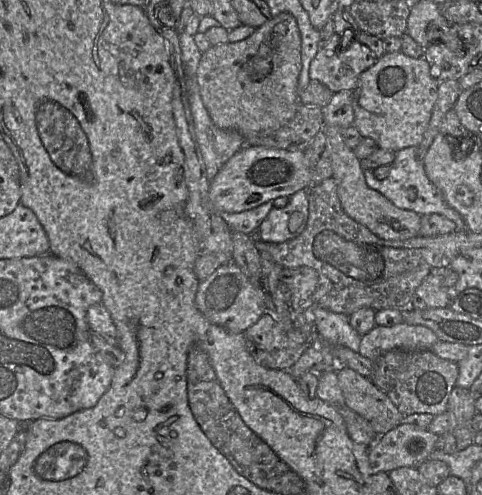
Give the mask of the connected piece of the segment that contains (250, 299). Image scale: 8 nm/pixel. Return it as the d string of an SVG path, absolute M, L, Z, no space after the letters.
M233 261L221 264L209 277L199 282L196 306L208 321L230 333L244 333L266 312L261 286L254 282Z

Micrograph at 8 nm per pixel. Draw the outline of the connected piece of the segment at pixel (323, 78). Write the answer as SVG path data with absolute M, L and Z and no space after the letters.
M337 33L326 42L320 39L318 52L309 68L310 79L324 84L334 93L353 91L360 75L377 61L374 53L358 40L353 39L347 48L341 49L342 40Z

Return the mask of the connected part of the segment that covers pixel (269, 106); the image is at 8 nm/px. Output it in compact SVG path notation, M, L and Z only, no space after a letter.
M284 12L264 23L246 39L212 45L203 53L196 78L202 102L213 123L234 130L245 140L262 137L288 123L300 106L298 80L302 69L301 35L295 17Z

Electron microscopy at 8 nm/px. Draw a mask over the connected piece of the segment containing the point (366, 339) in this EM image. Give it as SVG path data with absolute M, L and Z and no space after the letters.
M404 322L390 327L376 325L361 336L358 353L375 360L382 353L393 349L431 350L437 341L436 334L426 326Z

